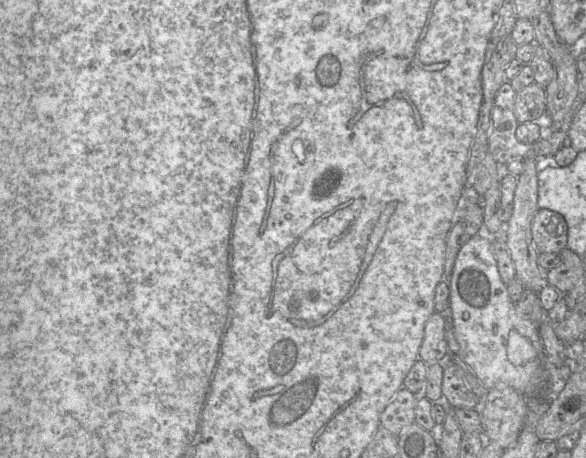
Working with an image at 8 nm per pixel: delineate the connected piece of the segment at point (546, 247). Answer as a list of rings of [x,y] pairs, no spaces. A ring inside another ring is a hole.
[[[538,209],[532,221],[531,232],[538,253],[560,253],[567,248],[567,224],[557,212]]]

